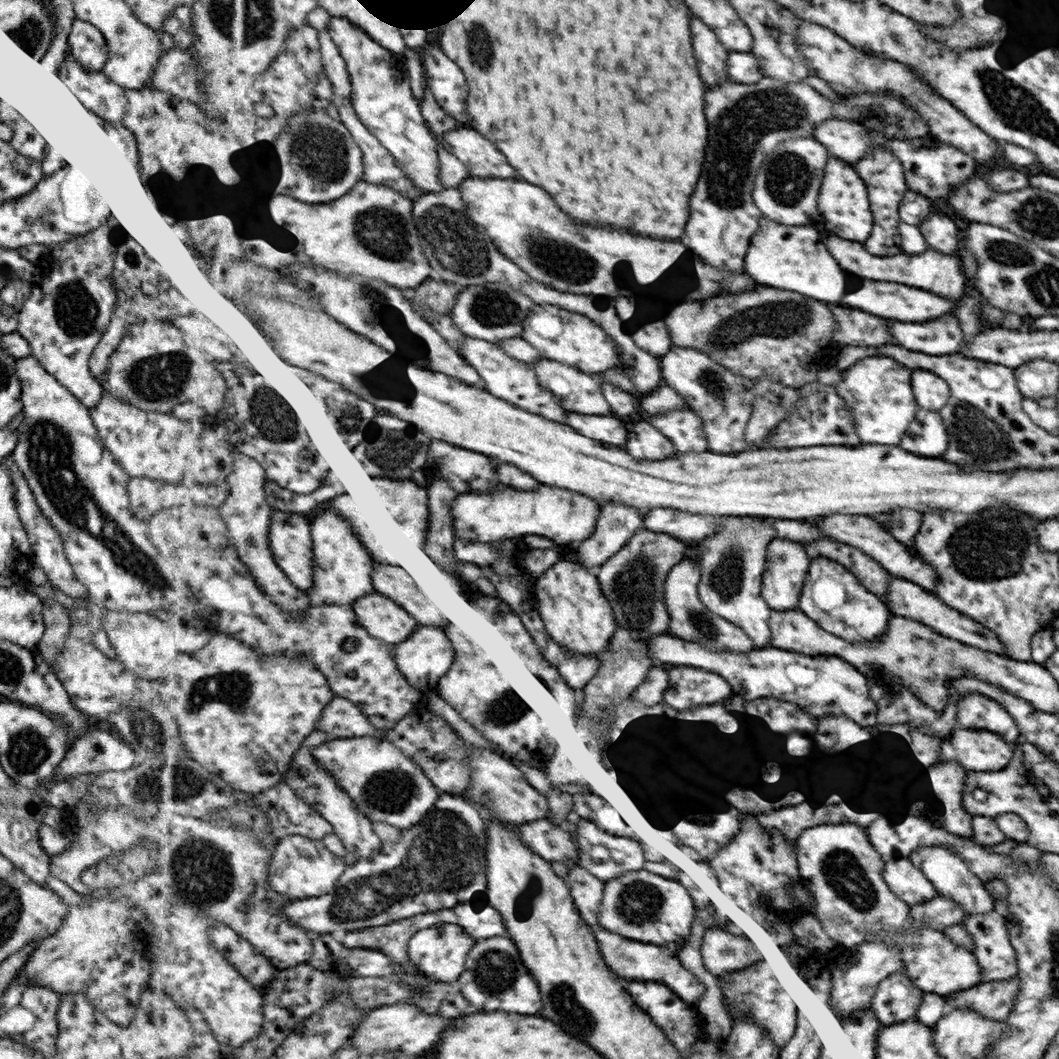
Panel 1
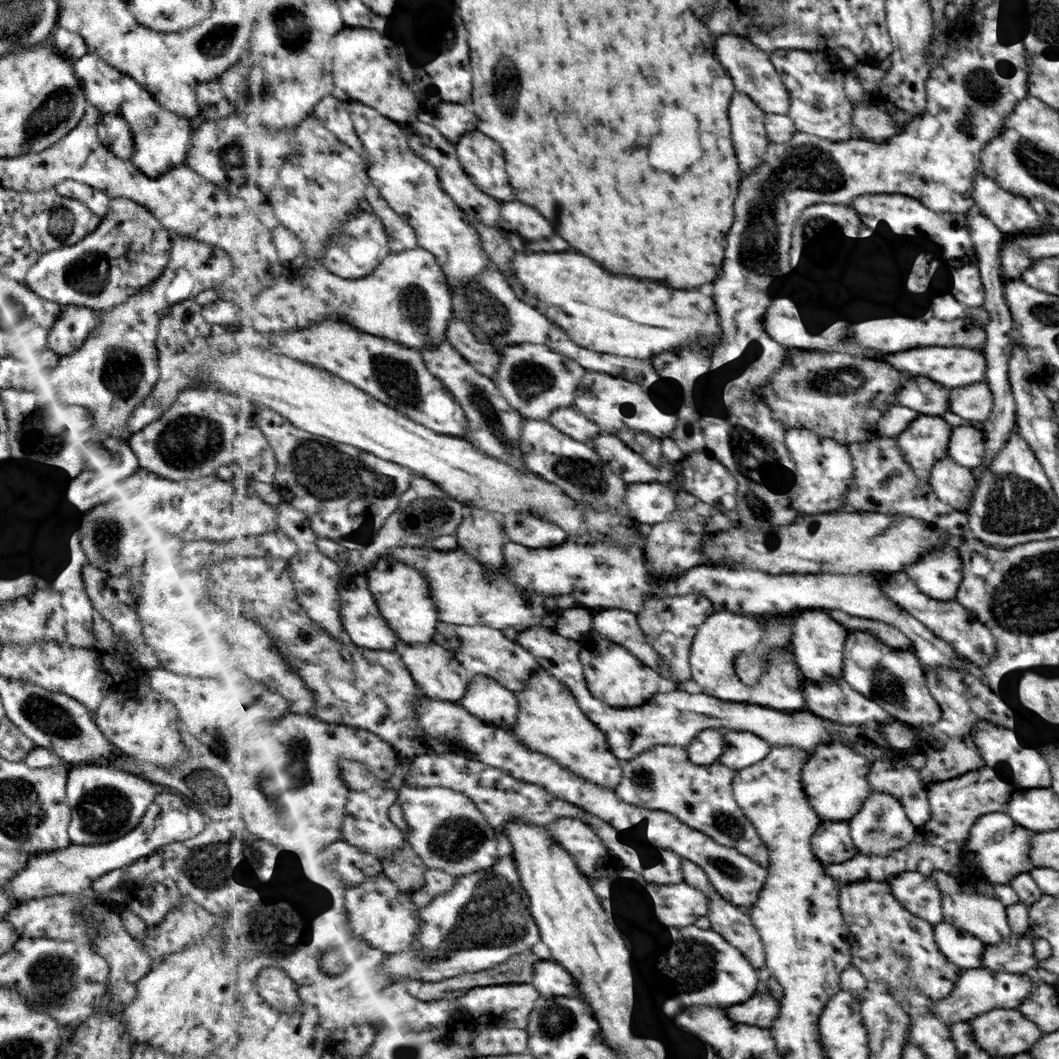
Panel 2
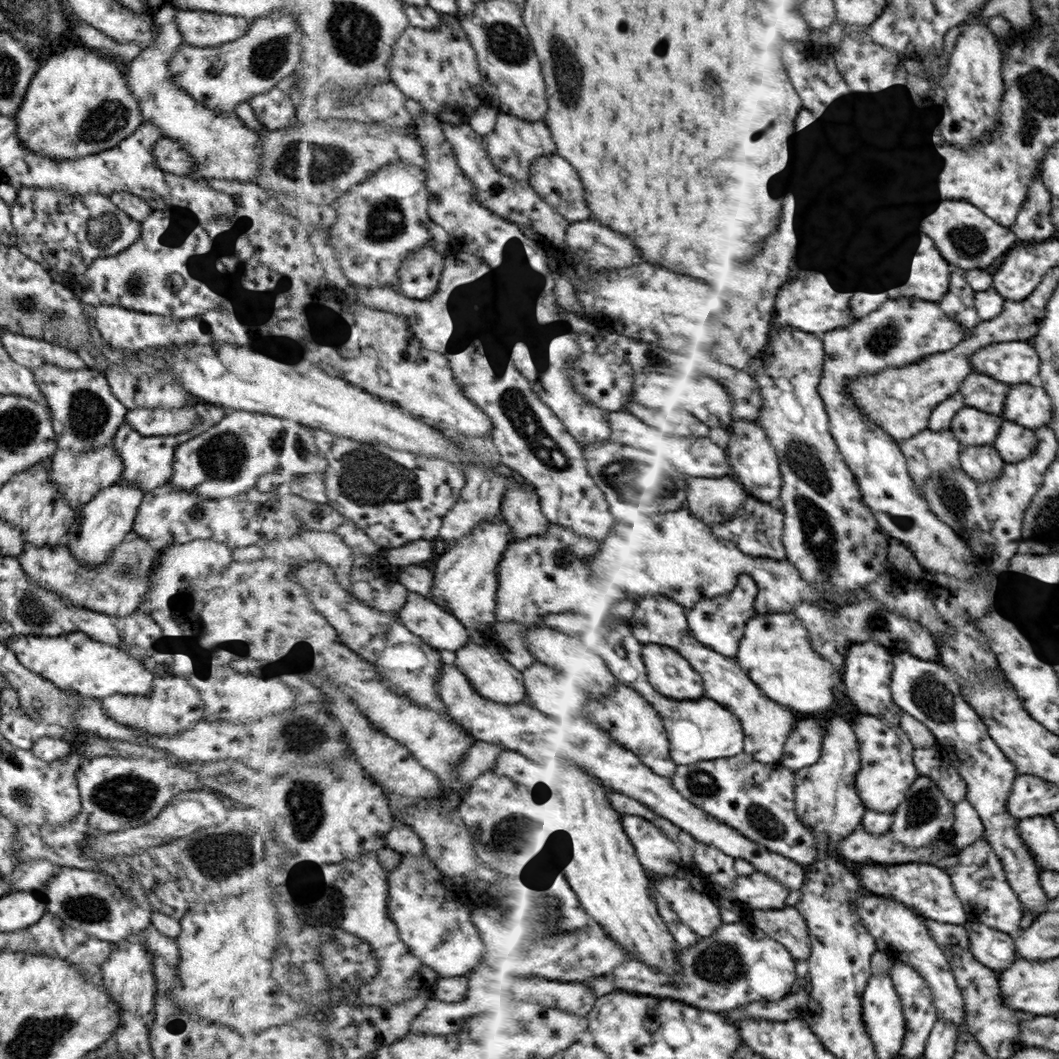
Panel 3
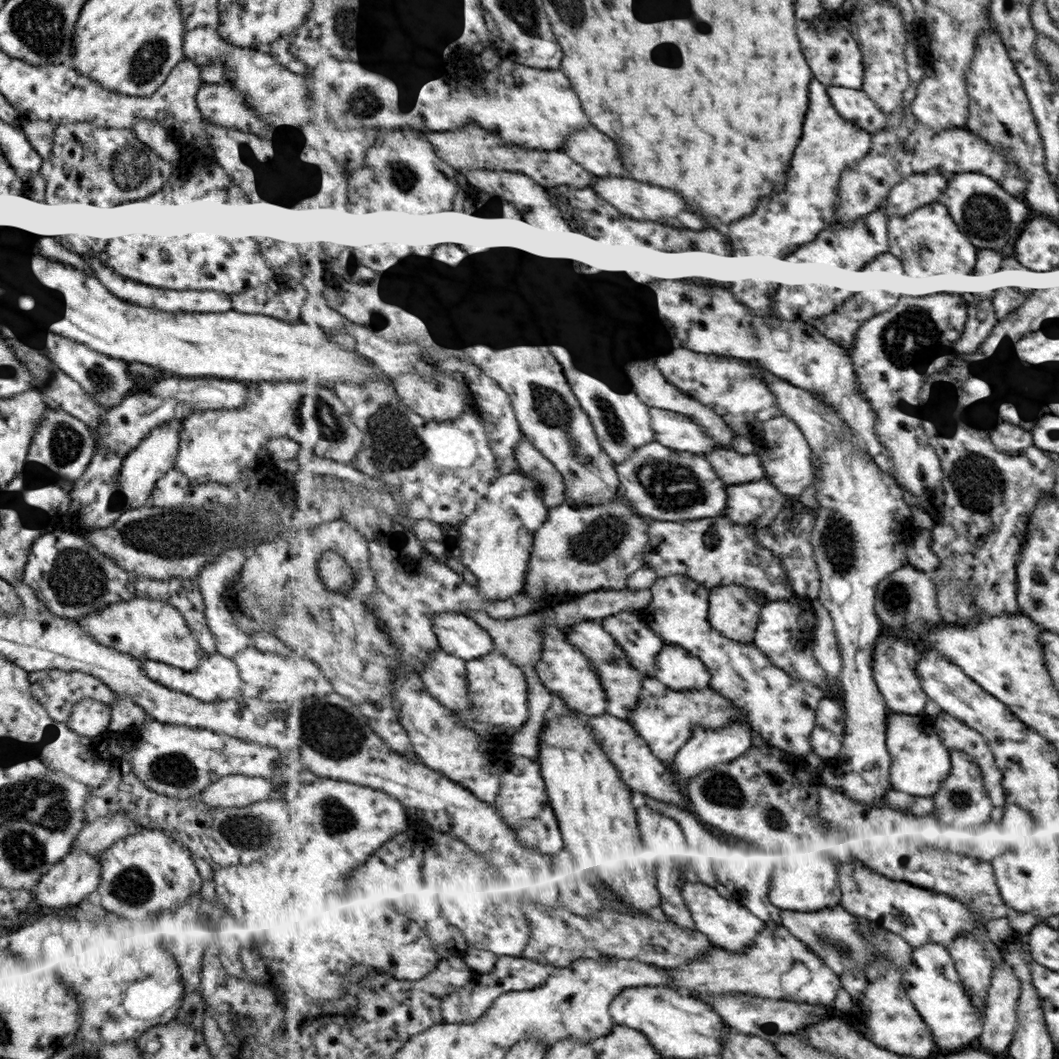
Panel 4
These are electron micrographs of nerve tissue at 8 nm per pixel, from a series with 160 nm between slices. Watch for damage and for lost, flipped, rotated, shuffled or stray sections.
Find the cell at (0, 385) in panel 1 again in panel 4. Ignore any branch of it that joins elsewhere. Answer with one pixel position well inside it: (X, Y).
(105, 378)

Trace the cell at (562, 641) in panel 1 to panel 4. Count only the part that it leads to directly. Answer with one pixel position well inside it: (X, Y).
(681, 671)

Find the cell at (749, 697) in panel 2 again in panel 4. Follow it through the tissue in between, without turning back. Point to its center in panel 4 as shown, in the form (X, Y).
(788, 632)

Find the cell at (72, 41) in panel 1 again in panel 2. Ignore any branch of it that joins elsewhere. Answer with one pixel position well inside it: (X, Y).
(113, 132)

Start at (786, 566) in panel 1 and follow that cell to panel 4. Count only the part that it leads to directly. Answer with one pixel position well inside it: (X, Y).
(896, 661)

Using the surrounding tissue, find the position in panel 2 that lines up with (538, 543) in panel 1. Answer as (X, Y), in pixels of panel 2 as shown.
(573, 611)

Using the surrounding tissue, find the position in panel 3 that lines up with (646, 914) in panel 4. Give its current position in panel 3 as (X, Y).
(630, 914)

